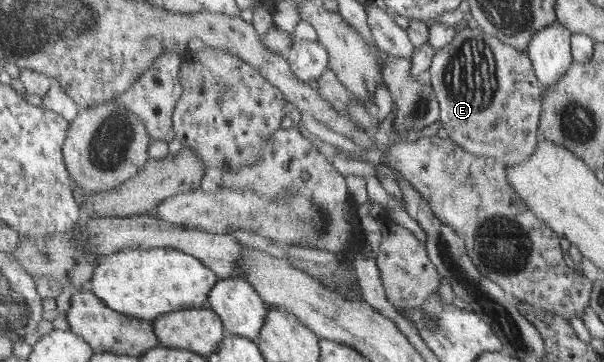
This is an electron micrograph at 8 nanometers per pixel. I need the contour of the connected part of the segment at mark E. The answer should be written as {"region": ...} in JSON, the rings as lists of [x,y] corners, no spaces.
{"region":[[[466,26],[451,44],[436,50],[429,71],[431,86],[440,102],[441,124],[457,144],[475,155],[493,157],[506,166],[524,163],[535,154],[545,87],[536,76],[533,59],[526,49],[517,49],[479,27],[471,29]]]}

